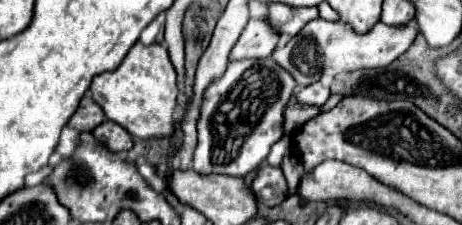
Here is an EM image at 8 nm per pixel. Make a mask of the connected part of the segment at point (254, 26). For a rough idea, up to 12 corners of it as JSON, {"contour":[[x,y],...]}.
{"contour":[[252,18],[230,60],[266,58],[278,34],[264,18]]}

